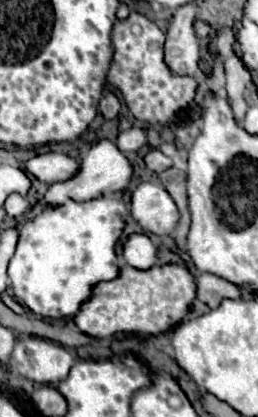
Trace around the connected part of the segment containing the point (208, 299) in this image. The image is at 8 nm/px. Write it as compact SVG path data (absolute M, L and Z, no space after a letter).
M198 274L196 288L198 288L196 300L204 302L208 308L218 308L222 298L236 300L242 296L242 290L236 284L232 284L224 278L218 278L214 274Z

